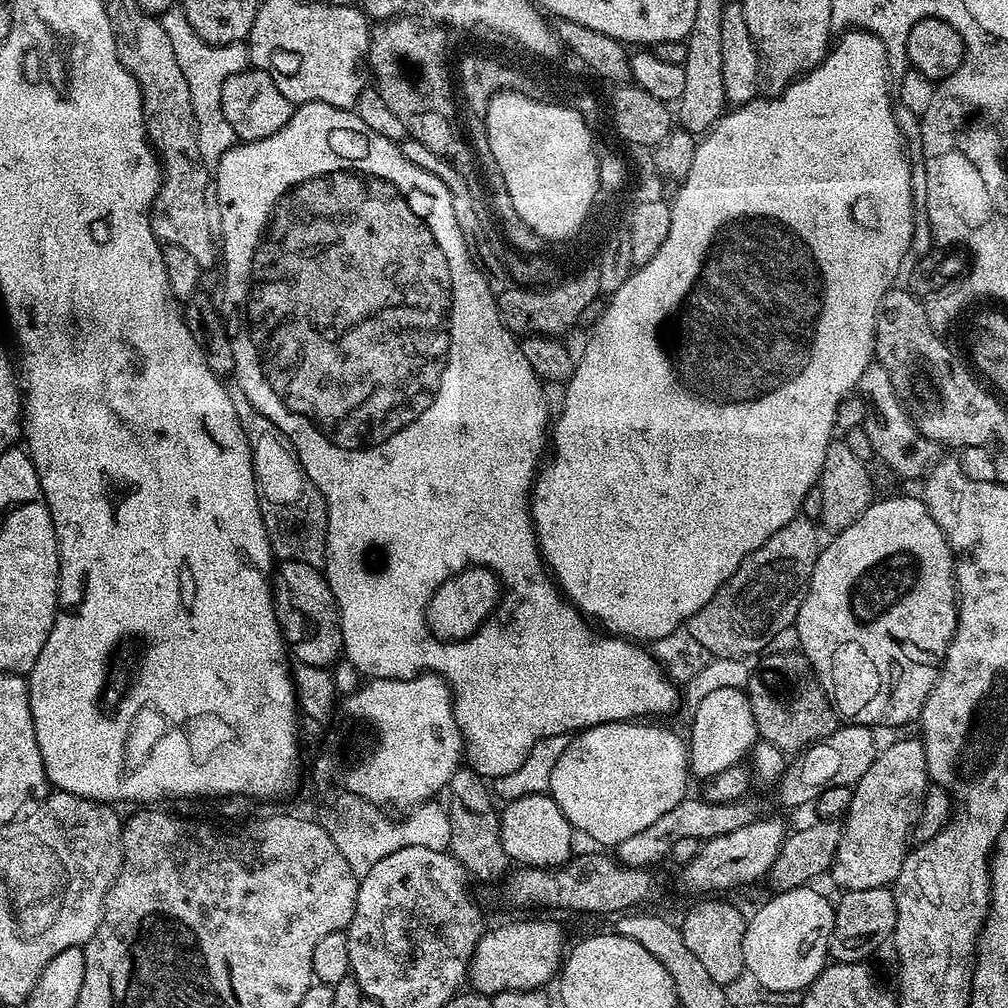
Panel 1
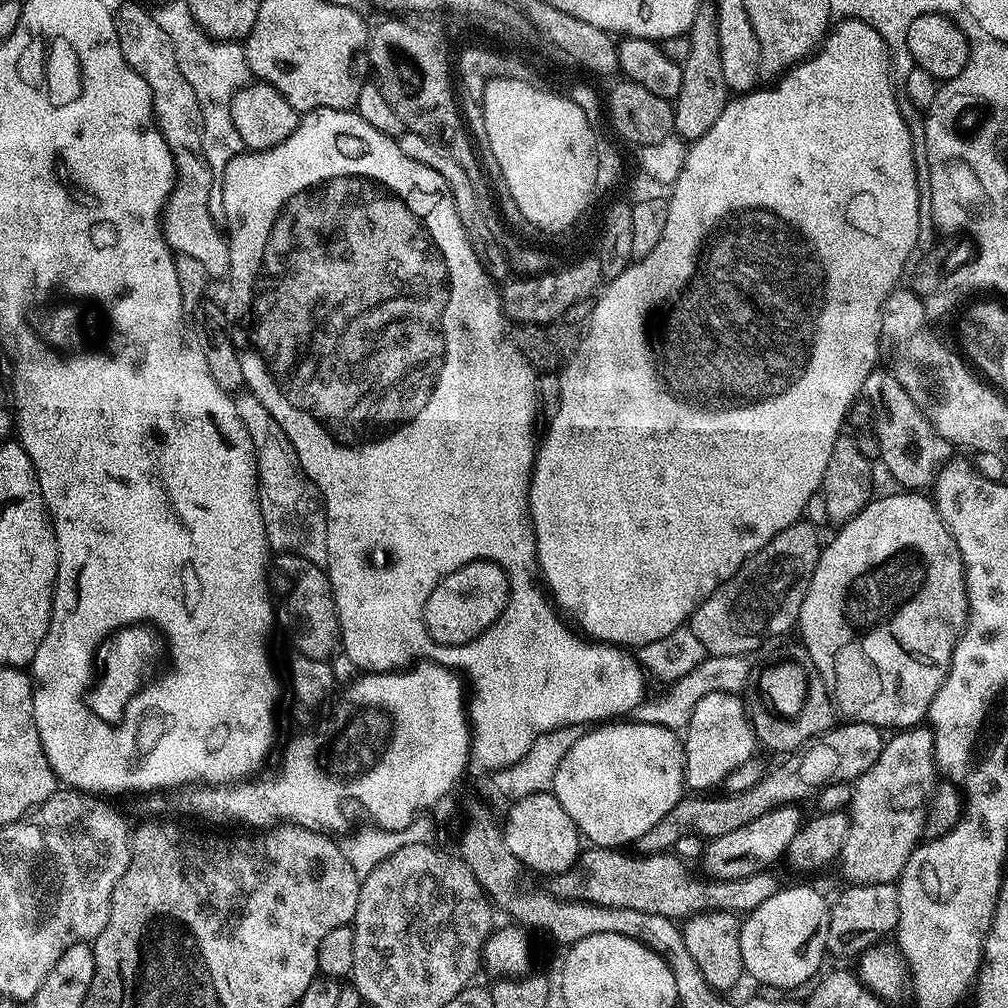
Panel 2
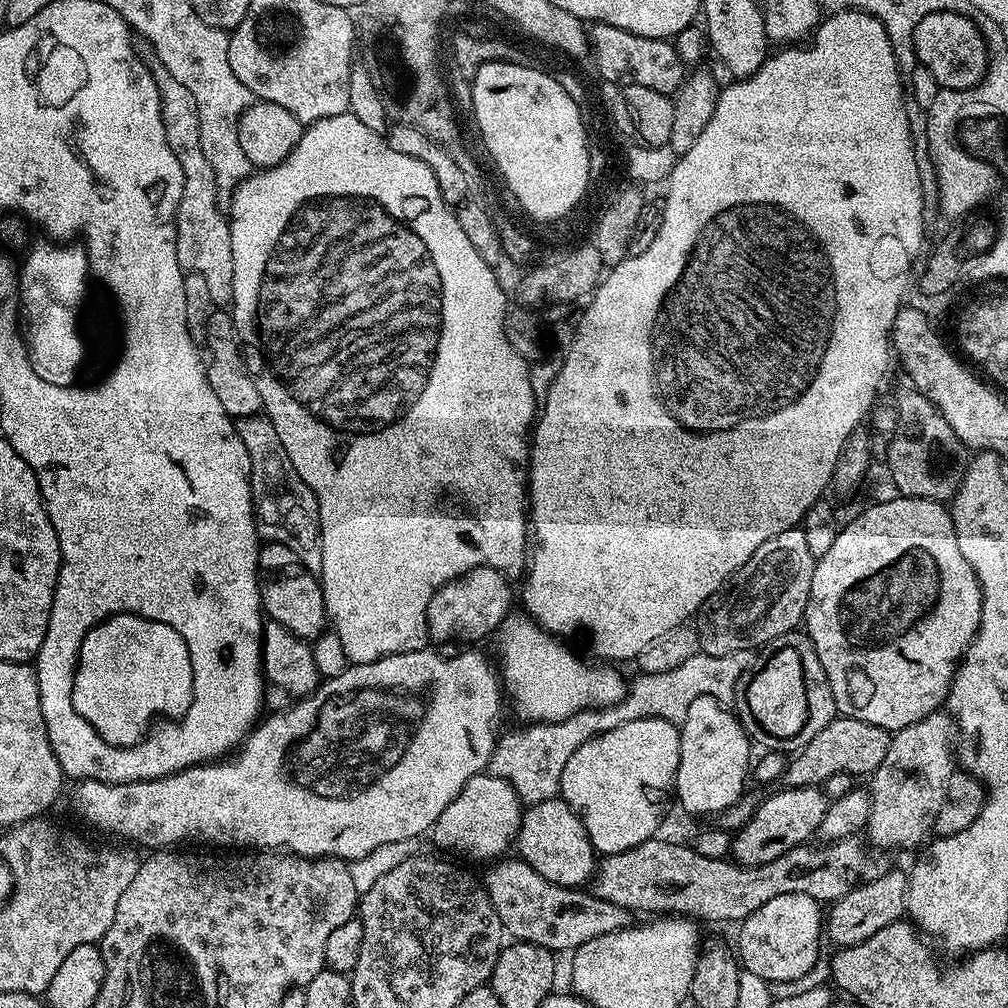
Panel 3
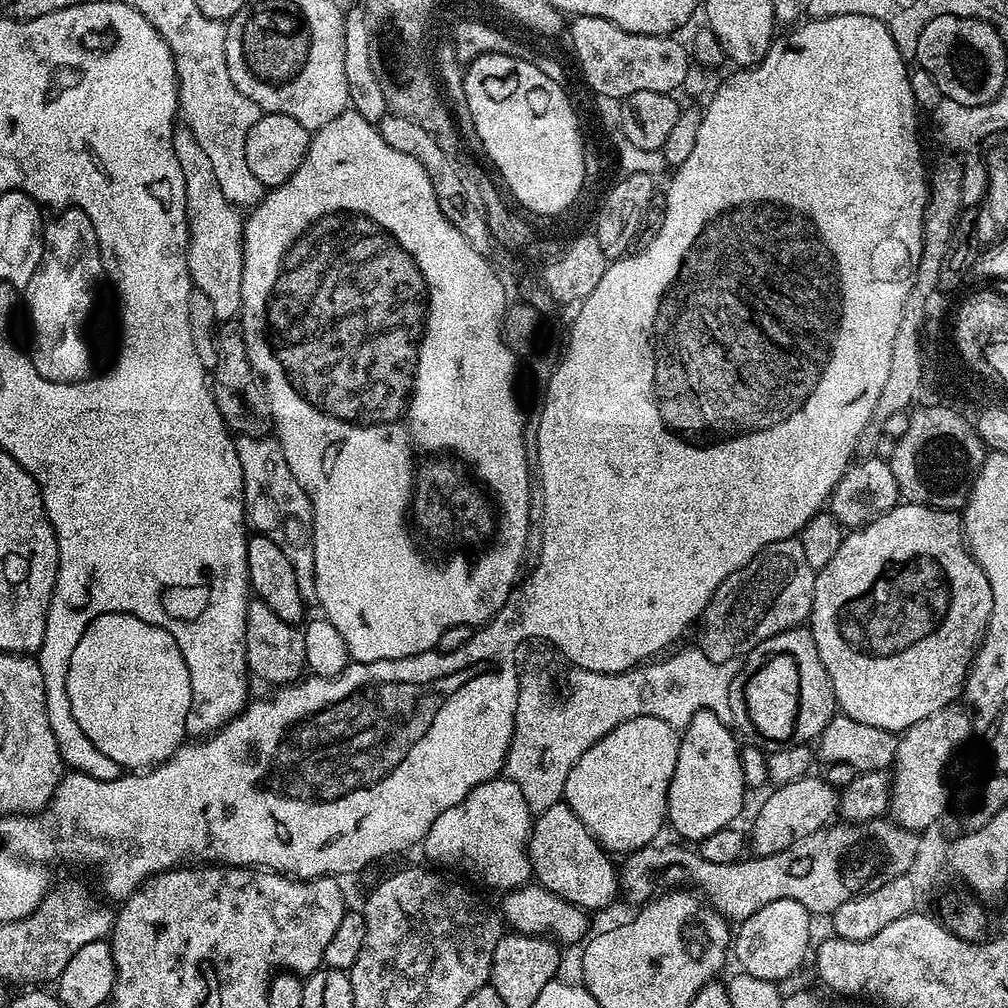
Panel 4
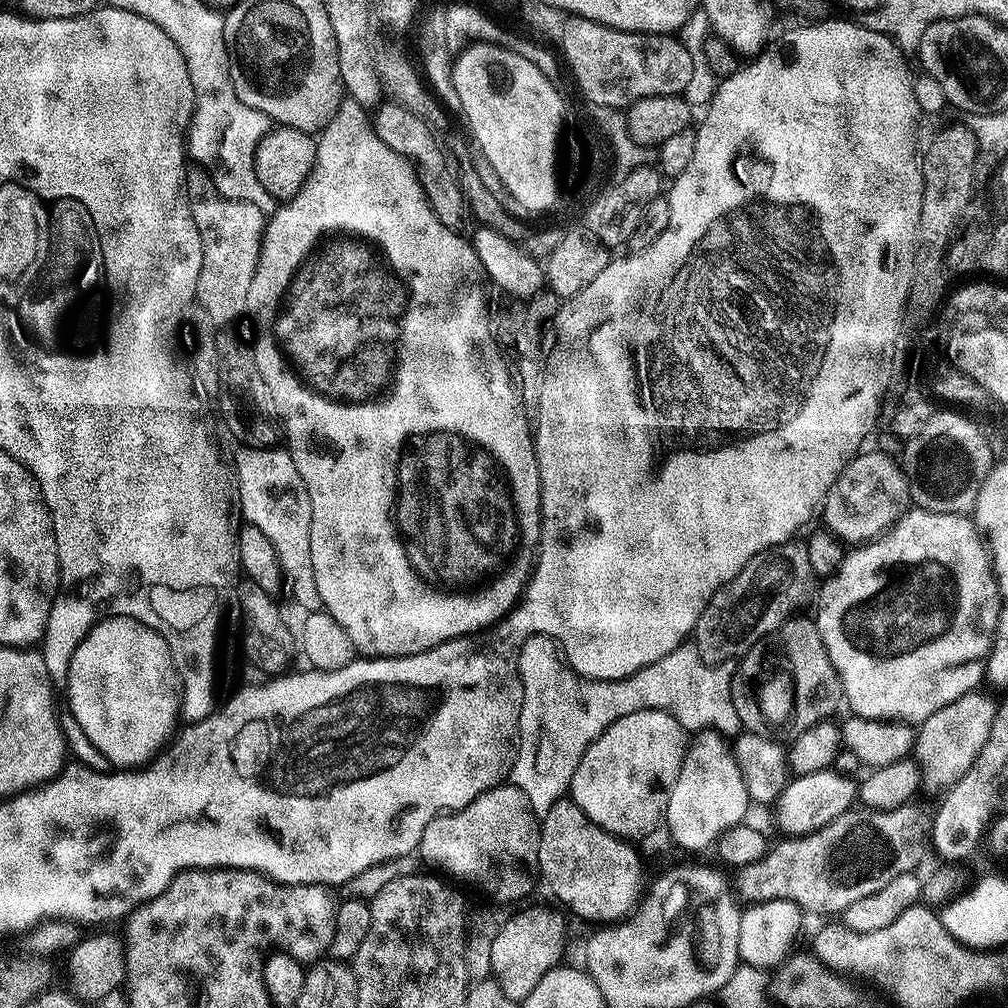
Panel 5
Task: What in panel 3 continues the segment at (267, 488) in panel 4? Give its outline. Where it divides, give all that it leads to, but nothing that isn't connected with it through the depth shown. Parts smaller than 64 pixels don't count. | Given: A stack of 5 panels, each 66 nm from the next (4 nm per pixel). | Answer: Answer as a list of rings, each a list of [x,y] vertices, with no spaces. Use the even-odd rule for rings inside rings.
[[[267,415],[245,416],[239,421],[238,427],[242,442],[250,456],[252,478],[260,478],[262,470],[270,470],[270,478],[264,478],[264,484],[268,488],[266,494],[274,494],[274,500],[282,500],[284,504],[294,500],[294,504],[298,508],[296,512],[300,512],[300,514],[306,512],[308,528],[304,528],[304,532],[302,532],[304,534],[304,546],[298,546],[298,548],[302,550],[300,556],[308,558],[308,561],[303,564],[304,567],[313,574],[319,573],[322,564],[322,546],[320,545],[320,515],[318,514],[316,496],[310,490],[310,486],[306,486],[306,482],[302,482],[298,470],[294,470],[290,458],[286,458],[286,450],[278,438],[274,426],[268,421]],[[304,506],[306,506],[306,510],[304,510]]]

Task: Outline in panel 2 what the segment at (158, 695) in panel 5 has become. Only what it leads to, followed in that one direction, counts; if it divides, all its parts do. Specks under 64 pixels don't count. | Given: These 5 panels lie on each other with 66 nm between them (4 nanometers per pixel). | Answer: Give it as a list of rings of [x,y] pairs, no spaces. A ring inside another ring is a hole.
[[[128,625],[108,636],[97,648],[98,673],[86,694],[86,704],[96,717],[109,725],[119,723],[140,686],[151,672],[160,652],[157,633],[145,625]]]

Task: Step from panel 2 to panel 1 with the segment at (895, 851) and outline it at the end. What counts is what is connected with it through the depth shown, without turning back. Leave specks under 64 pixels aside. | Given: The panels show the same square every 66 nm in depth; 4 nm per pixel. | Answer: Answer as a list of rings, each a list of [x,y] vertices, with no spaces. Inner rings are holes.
[[[919,739],[916,740],[896,740],[889,748],[881,747],[877,751],[874,762],[870,766],[870,770],[866,770],[866,774],[862,774],[862,778],[852,788],[852,801],[848,807],[847,816],[843,817],[842,827],[840,829],[840,841],[836,850],[836,856],[832,859],[830,869],[830,877],[834,883],[840,887],[840,890],[853,892],[854,890],[870,890],[871,888],[886,888],[889,887],[898,878],[898,870],[902,870],[902,862],[904,857],[910,851],[910,833],[914,823],[914,813],[917,811],[918,802],[923,801],[925,792],[930,787],[928,778],[928,767],[926,766],[926,758],[924,757],[924,746]]]

